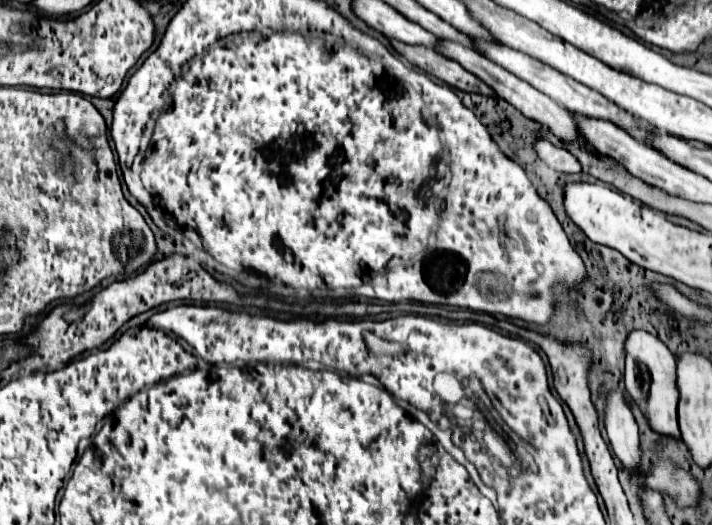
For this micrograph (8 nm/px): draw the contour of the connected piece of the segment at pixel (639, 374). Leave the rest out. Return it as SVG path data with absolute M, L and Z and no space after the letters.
M636 330L626 340L626 392L638 404L642 414L648 420L652 432L680 440L678 430L678 386L676 386L676 358L656 336Z

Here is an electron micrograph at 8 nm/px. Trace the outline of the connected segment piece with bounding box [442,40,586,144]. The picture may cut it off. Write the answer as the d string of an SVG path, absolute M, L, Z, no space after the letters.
M442 40L442 54L444 54L446 58L456 60L462 68L466 68L466 70L472 72L474 76L478 76L482 82L486 82L486 84L496 92L496 96L500 96L500 98L504 98L506 102L510 102L510 104L512 104L514 108L518 108L526 118L530 118L530 120L534 120L534 122L550 128L556 136L560 136L560 138L566 140L566 142L586 144L586 140L580 136L580 132L578 132L578 128L576 128L574 116L572 116L566 108L558 106L554 100L550 100L548 96L544 96L542 92L538 92L536 88L532 88L532 86L526 84L524 80L518 80L512 72L504 70L504 68L498 66L496 62L488 60L486 56L482 56L482 54L470 50L470 48L462 48L462 44L452 42L452 40Z

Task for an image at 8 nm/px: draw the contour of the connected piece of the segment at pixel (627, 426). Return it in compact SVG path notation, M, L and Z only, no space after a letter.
M620 390L610 392L608 406L606 406L606 432L610 438L612 452L616 458L628 468L636 470L642 466L642 450L640 450L640 434L638 424L624 402Z

